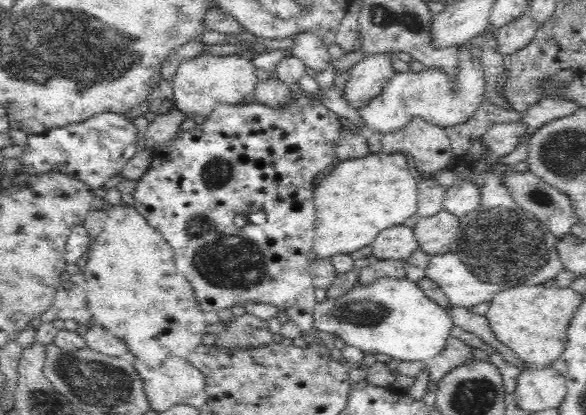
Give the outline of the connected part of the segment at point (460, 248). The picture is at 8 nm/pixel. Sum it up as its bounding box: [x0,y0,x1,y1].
[425,161,564,308]

